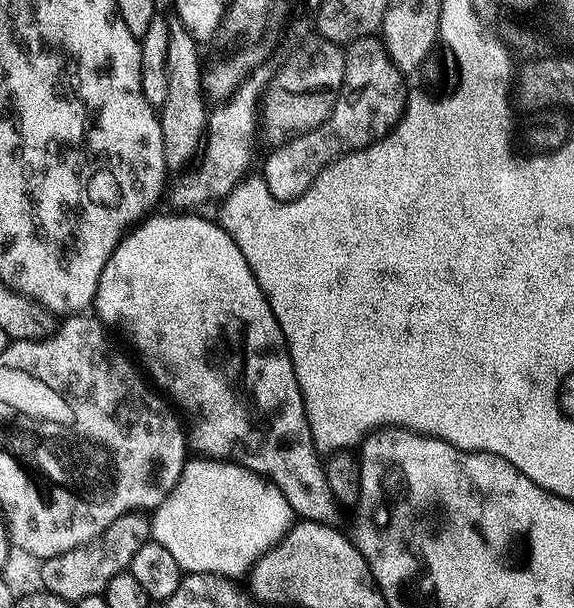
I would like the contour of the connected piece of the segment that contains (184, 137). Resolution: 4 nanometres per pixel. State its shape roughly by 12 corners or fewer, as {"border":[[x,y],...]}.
{"border":[[169,24],[168,100],[158,119],[167,171],[204,145],[204,65],[188,28]]}

